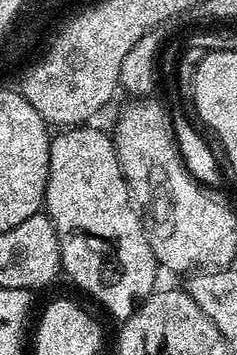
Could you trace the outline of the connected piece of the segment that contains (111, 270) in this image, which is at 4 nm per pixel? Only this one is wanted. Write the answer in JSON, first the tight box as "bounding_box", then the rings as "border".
{"bounding_box":[42,126,158,322],"border":[[[73,126],[57,131],[51,137],[48,181],[42,208],[52,219],[58,234],[63,275],[68,275],[82,291],[89,292],[116,322],[123,322],[129,320],[132,313],[157,291],[158,265],[143,219],[122,174],[113,137],[92,127]]]}

